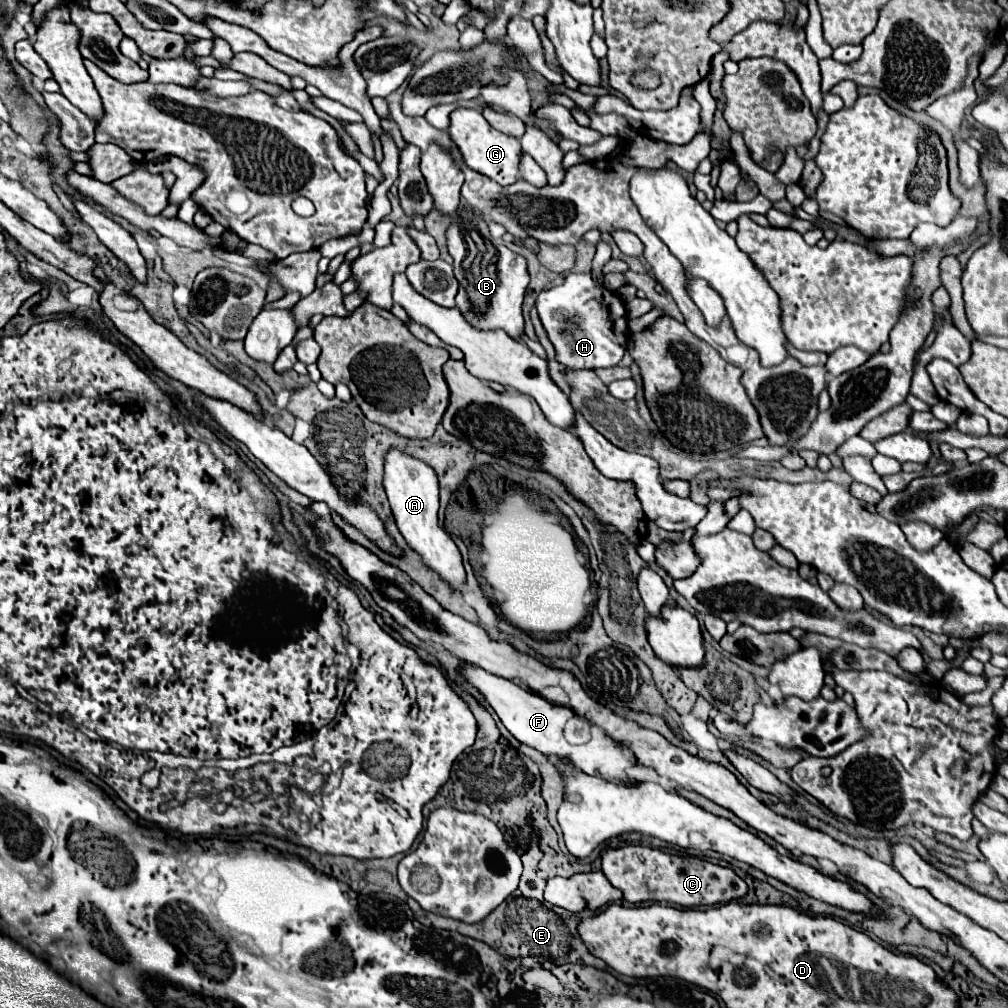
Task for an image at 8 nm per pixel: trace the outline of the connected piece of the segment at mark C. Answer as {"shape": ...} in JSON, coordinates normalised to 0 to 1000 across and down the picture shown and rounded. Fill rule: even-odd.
{"shape":[[[617,839],[611,843],[601,843],[597,847],[597,865],[607,879],[617,883],[619,893],[625,897],[649,893],[667,895],[677,901],[688,901],[728,895],[742,887],[740,875],[726,861],[718,861],[694,851],[665,849],[639,839]],[[649,875],[653,875],[651,883],[647,883]]]}

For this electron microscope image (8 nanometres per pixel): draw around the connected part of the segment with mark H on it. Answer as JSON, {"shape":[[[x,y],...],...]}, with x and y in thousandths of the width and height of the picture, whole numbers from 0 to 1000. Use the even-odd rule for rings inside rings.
{"shape":[[[563,272],[558,284],[534,292],[532,306],[552,345],[554,359],[563,365],[605,365],[621,349],[621,306],[609,290],[591,284],[585,272]]]}

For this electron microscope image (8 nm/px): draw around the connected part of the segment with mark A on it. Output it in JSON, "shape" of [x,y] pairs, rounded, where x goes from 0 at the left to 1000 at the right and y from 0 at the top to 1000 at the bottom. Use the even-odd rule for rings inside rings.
{"shape":[[[395,446],[383,450],[381,460],[381,484],[393,514],[395,526],[403,534],[405,542],[415,548],[419,558],[433,567],[448,585],[456,587],[462,579],[462,565],[458,560],[458,550],[446,530],[435,520],[435,474],[427,462],[417,456],[411,456]]]}

